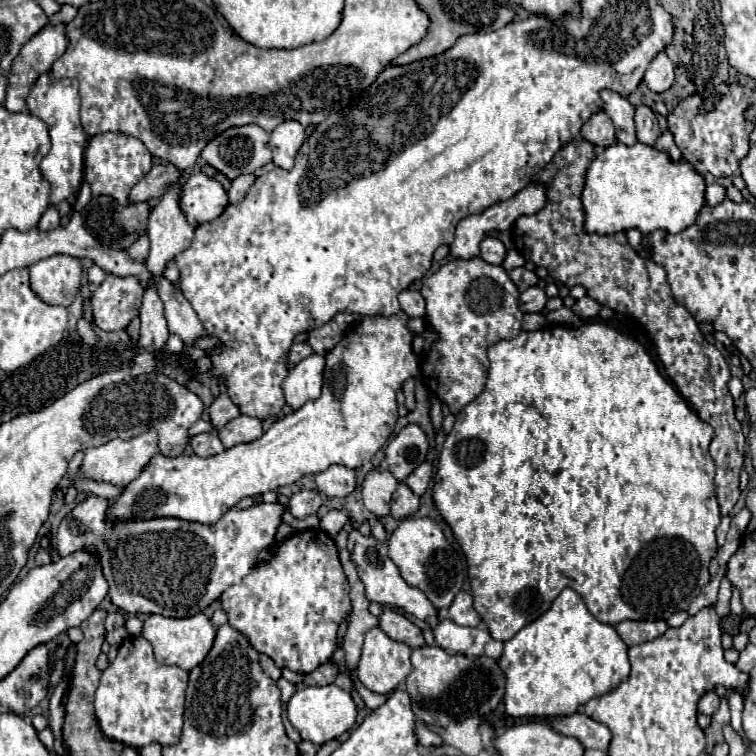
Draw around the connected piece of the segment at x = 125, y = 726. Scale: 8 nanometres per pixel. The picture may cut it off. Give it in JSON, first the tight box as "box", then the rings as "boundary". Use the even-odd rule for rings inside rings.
{"box":[94,637,188,749],"boundary":[[[128,637],[120,645],[116,659],[104,669],[96,691],[94,707],[100,729],[106,737],[136,749],[150,743],[174,745],[180,741],[182,731],[186,683],[188,673],[184,669],[156,663],[152,645],[144,637]]]}

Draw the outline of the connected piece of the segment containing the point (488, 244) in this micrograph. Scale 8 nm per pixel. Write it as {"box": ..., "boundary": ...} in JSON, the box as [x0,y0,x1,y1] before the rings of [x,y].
{"box":[480,237,506,265],"boundary":[[[486,237],[486,239],[480,243],[480,257],[482,257],[486,263],[490,263],[490,265],[502,265],[504,255],[506,255],[506,247],[502,245],[500,239],[496,239],[496,237]]]}

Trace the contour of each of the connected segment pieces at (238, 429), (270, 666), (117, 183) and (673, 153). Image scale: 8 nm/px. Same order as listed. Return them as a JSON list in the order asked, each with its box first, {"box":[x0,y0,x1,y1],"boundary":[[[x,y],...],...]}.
[{"box":[218,415,262,447],"boundary":[[[240,415],[232,421],[228,421],[220,431],[218,437],[224,443],[224,447],[232,447],[238,443],[250,443],[260,437],[262,431],[262,421],[250,415]]]},{"box":[260,655,280,681],"boundary":[[[260,655],[260,665],[262,665],[264,673],[266,673],[268,677],[272,677],[274,681],[280,677],[280,669],[276,667],[276,663],[274,663],[268,655]]]},{"box":[84,133,152,207],"boundary":[[[100,133],[90,137],[90,143],[84,153],[84,179],[92,187],[92,195],[112,195],[120,205],[128,207],[130,203],[130,189],[146,177],[152,167],[152,155],[146,145],[130,135],[124,133]]]},{"box":[654,131,680,161],"boundary":[[[664,131],[658,139],[656,139],[656,143],[654,143],[654,147],[658,149],[658,151],[664,151],[664,153],[668,153],[674,161],[680,161],[680,149],[676,147],[676,143],[674,143],[674,137],[672,137],[672,133],[670,131]]]}]

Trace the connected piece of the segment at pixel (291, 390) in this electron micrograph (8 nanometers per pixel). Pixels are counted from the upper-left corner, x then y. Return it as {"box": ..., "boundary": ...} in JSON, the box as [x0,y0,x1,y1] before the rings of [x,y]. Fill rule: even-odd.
{"box":[284,355,324,409],"boundary":[[[310,355],[302,359],[298,365],[290,367],[288,377],[284,379],[286,405],[292,409],[300,409],[306,401],[314,401],[320,397],[322,377],[324,375],[324,357]]]}

